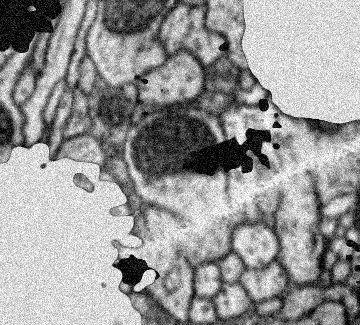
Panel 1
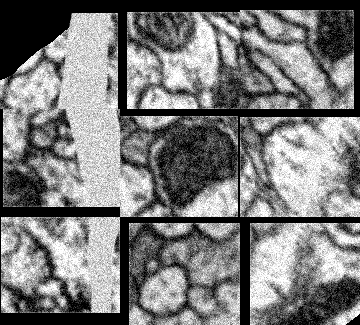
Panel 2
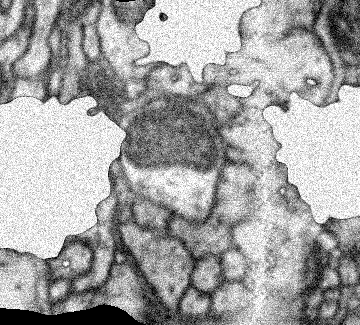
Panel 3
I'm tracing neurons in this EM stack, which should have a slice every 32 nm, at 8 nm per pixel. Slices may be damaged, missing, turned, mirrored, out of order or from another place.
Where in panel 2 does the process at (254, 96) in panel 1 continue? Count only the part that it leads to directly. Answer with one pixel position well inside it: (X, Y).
(67, 149)

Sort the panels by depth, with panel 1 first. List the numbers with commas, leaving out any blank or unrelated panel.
1, 2, 3

